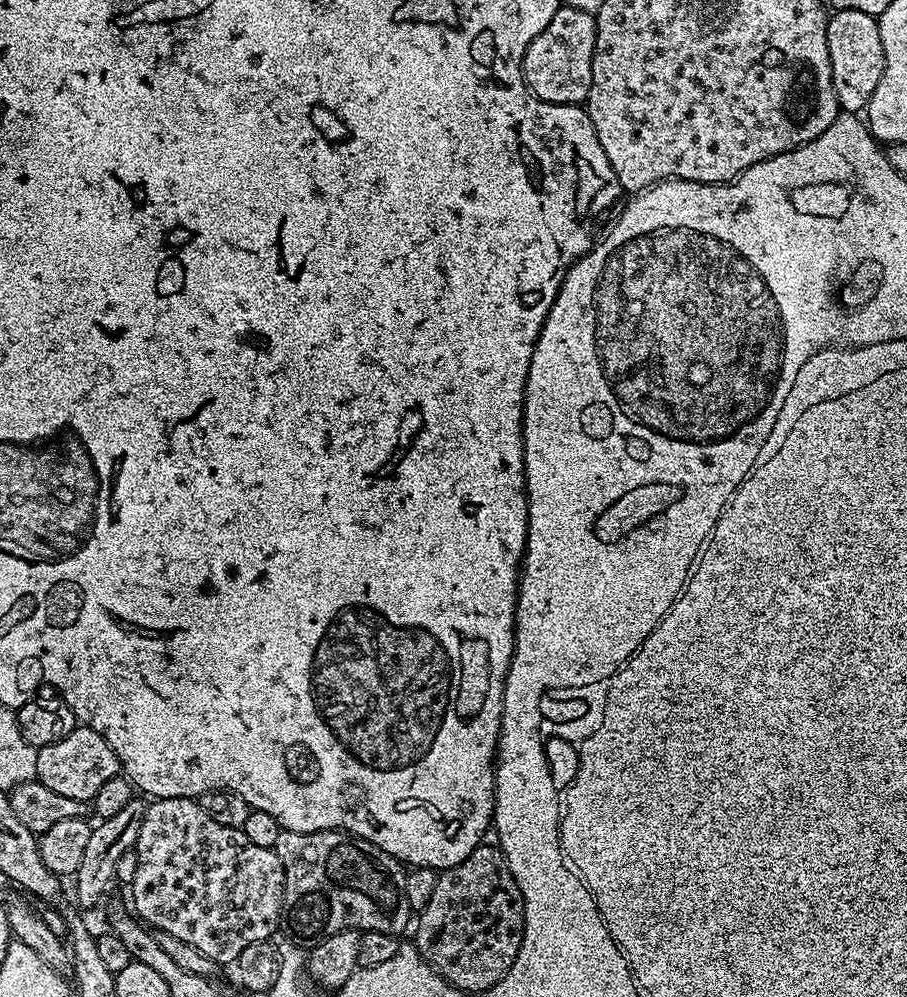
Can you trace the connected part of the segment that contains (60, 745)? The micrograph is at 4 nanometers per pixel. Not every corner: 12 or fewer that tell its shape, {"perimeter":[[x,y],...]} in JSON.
{"perimeter":[[77,726],[36,749],[36,779],[90,802],[120,771],[106,738]]}

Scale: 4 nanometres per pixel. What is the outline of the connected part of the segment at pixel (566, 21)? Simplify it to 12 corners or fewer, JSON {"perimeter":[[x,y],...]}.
{"perimeter":[[561,6],[530,42],[524,80],[540,100],[583,105],[596,17]]}

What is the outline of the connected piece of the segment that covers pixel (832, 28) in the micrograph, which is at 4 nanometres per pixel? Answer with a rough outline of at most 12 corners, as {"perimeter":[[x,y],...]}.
{"perimeter":[[833,11],[826,26],[841,109],[863,113],[884,69],[877,17]]}

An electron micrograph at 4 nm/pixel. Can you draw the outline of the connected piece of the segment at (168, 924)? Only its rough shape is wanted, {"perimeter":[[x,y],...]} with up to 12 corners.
{"perimeter":[[195,799],[145,807],[130,892],[216,965],[280,928],[278,854]]}

